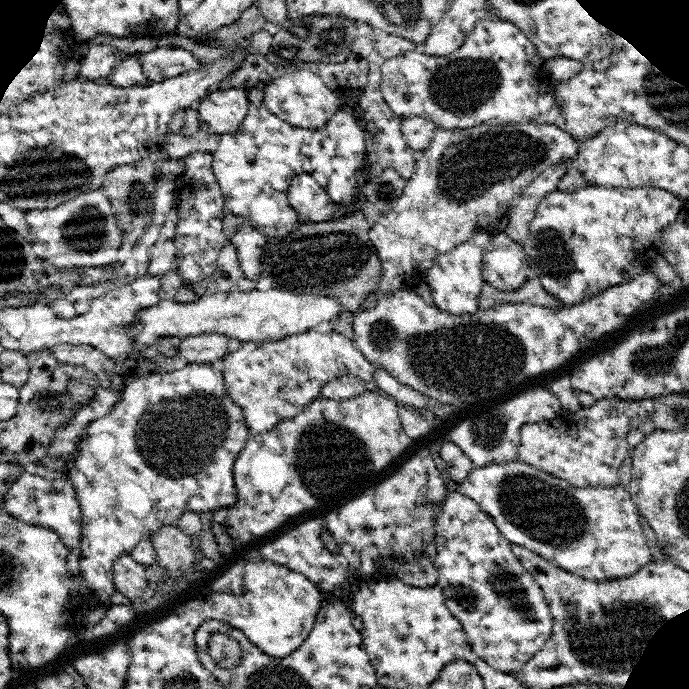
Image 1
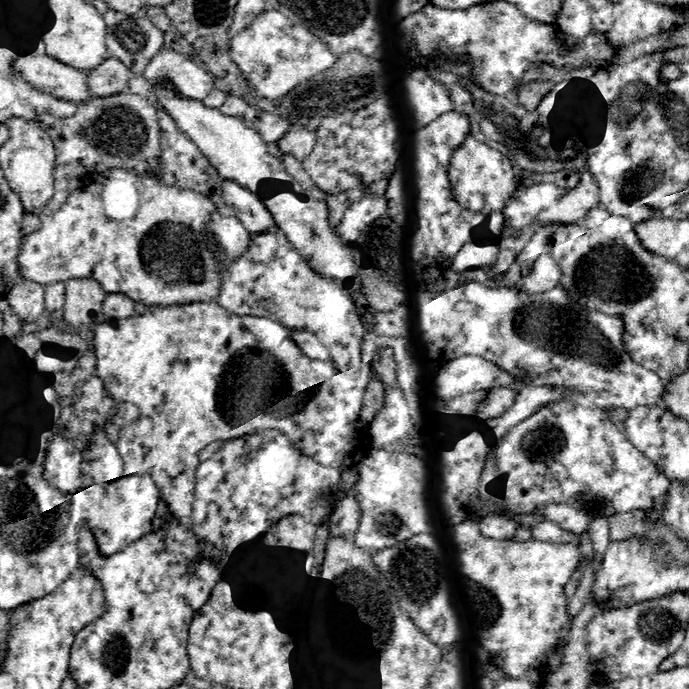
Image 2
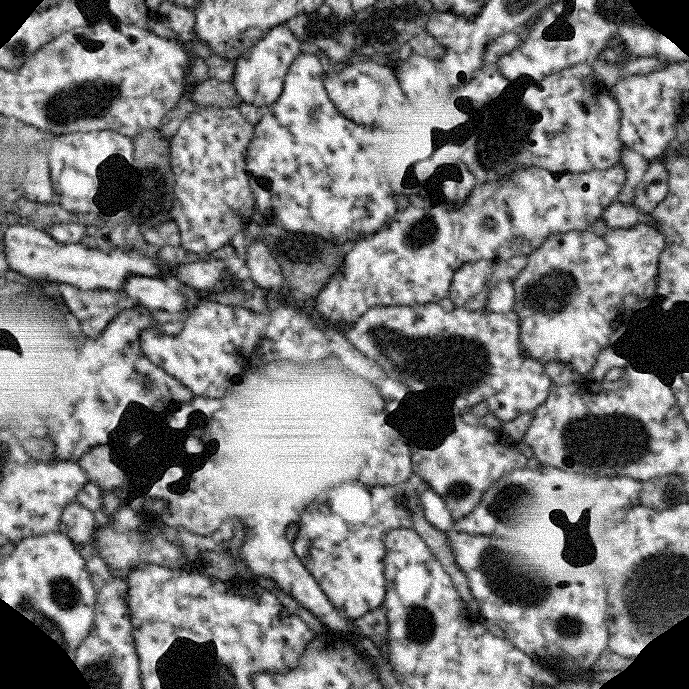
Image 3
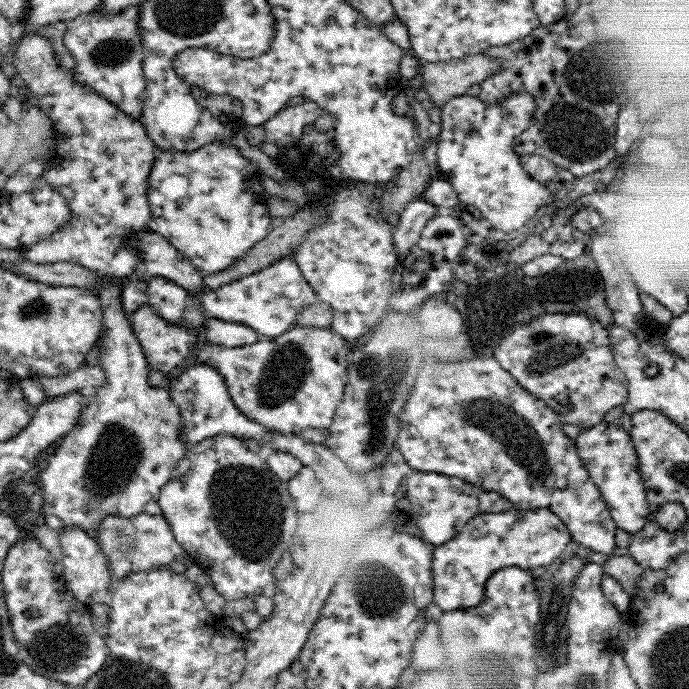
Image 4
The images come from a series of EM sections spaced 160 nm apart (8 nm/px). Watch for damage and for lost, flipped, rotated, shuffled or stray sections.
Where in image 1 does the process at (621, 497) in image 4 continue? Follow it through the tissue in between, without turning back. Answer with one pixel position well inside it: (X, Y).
(218, 111)

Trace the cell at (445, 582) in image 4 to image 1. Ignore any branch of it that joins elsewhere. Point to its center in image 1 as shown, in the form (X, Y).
(299, 98)

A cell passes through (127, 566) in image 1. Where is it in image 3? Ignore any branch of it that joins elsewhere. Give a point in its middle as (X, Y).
(76, 524)

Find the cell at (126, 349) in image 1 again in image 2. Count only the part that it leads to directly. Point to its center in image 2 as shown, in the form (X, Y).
(194, 81)

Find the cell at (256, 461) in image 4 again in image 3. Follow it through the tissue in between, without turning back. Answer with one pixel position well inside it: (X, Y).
(578, 287)

